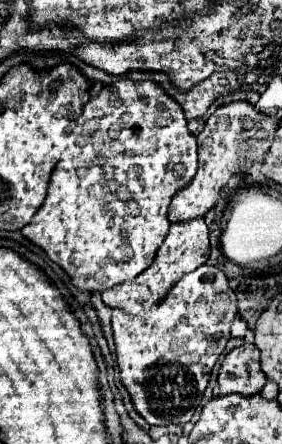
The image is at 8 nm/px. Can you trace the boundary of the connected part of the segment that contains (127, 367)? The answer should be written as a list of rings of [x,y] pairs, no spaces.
[[[202,265],[192,273],[186,273],[168,293],[168,297],[150,311],[130,315],[126,311],[112,311],[112,333],[116,345],[116,361],[120,369],[120,381],[130,393],[134,409],[150,425],[184,425],[192,419],[210,381],[212,367],[226,349],[230,339],[230,325],[238,315],[234,291],[228,285],[226,275],[218,267]]]

